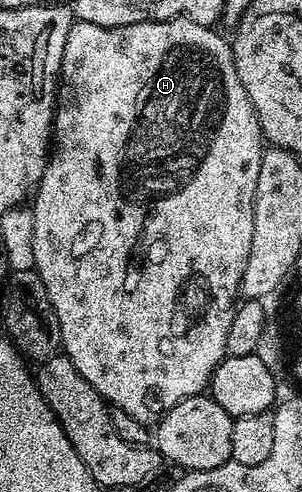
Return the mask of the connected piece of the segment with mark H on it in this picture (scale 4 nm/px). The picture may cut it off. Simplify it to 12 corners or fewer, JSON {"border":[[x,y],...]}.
{"border":[[186,17],[63,43],[33,268],[148,426],[208,390],[263,138]]}

